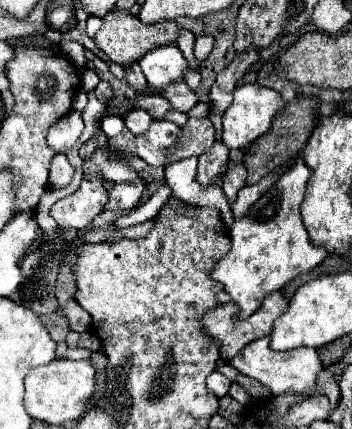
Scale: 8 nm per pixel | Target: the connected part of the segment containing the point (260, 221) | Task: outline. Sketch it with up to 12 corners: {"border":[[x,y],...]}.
{"border":[[301,158],[231,226],[211,278],[249,318],[327,256]]}

